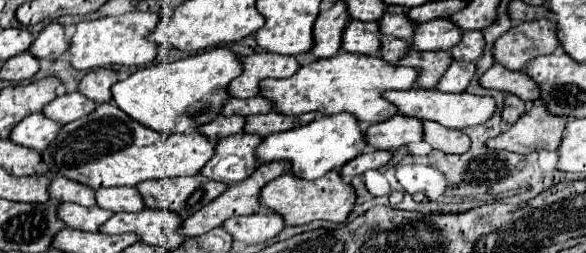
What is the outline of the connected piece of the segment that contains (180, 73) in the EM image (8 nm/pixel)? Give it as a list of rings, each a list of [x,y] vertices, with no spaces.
[[[216,47],[174,63],[154,63],[154,65],[142,67],[136,73],[132,73],[128,79],[112,85],[112,99],[116,101],[118,107],[124,109],[128,117],[134,117],[134,121],[146,125],[148,129],[154,129],[158,133],[188,133],[188,131],[196,131],[200,125],[220,115],[220,107],[228,99],[226,87],[240,73],[242,73],[240,59],[230,49]]]

